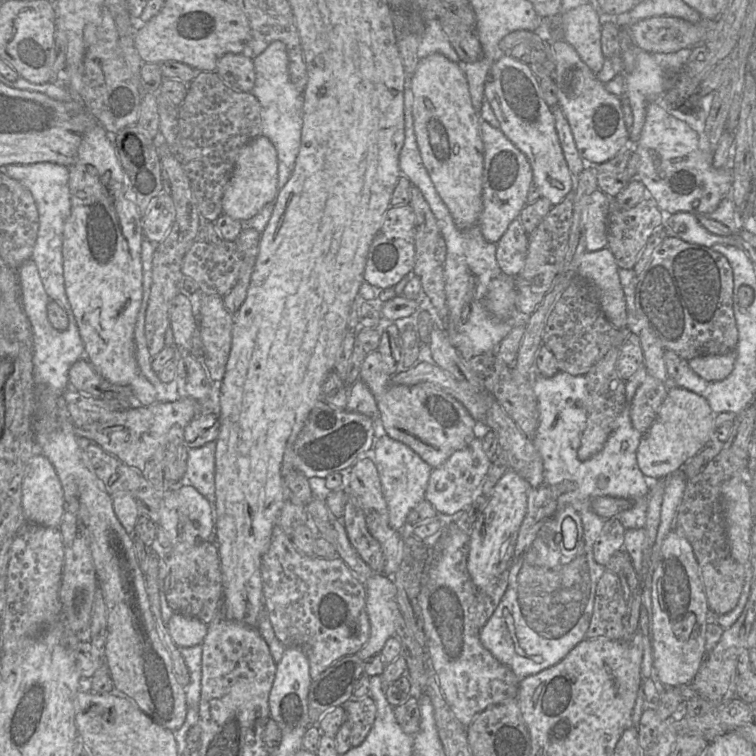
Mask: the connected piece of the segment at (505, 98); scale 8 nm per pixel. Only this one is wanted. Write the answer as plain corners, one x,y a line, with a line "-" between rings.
503,53
492,64
484,85
486,99
499,122
499,129
525,155
531,170
532,182
540,196
557,205
573,188
572,174
565,161
551,108
542,97
539,80
529,66

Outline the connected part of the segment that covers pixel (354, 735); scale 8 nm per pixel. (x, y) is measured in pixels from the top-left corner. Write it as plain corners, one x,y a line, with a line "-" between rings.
370,696
363,699
352,698
345,705
346,720
351,724
350,741
352,747
358,747
369,734
375,718
377,707

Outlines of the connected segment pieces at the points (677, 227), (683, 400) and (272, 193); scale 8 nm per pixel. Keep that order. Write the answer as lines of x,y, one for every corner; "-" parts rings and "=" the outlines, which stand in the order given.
678,211
671,213
664,225
668,236
678,237
685,242
710,248
716,243
742,248
742,242
738,236
732,234
730,236
712,234
700,224
696,216
691,212
=
668,385
667,396
652,426
643,434
636,453
642,473
653,481
679,472
715,438
714,419
715,414
704,397
679,386
=
259,135
245,145
238,154
231,177
222,198
223,214
239,221
246,221
262,208
275,201
278,194
278,154
274,144

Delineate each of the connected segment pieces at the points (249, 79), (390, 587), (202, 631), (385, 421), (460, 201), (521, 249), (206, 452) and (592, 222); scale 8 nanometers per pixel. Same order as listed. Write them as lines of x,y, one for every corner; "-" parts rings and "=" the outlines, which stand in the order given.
226,53
222,55
216,72
224,83
238,92
251,92
256,79
253,59
244,54
=
374,573
364,586
370,636
363,648
356,653
363,661
381,653
386,641
395,635
396,620
400,615
397,589
391,577
=
174,612
166,626
177,647
202,644
208,628
208,624
198,618
177,612
=
378,350
366,354
360,379
375,398
379,423
385,434
411,448
432,468
442,465
454,452
465,448
476,437
476,422
461,403
433,384
407,386
393,383
=
434,53
419,59
411,87
415,135
431,181
458,229
478,225
482,211
483,143
480,117
472,106
465,74
459,63
=
518,218
513,220
496,243
496,261
501,273
515,278
522,270
528,250
528,234
=
216,441
201,447
189,448
186,472
180,481
189,484
206,497
211,504
215,503
215,451
=
596,189
594,192
591,193
591,195
588,198
588,203
586,205
586,221
584,223
584,229
585,229
585,247
586,247
586,251
588,251
588,252
598,251
598,250
601,250
601,249
607,247
607,217
608,217
608,213
609,213
609,198
614,198
614,197
608,197
600,189

